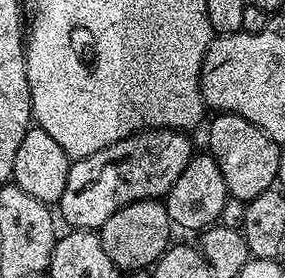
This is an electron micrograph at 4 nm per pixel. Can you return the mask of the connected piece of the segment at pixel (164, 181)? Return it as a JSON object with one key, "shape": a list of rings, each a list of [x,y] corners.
{"shape":[[[154,127],[127,136],[123,141],[115,141],[115,145],[107,145],[107,149],[99,149],[99,153],[91,153],[91,157],[74,159],[70,162],[67,173],[67,185],[63,188],[63,197],[59,204],[61,215],[65,218],[65,227],[69,229],[99,229],[119,209],[129,203],[138,203],[144,199],[160,200],[179,181],[179,173],[187,169],[195,148],[189,144],[190,136],[184,131],[173,131],[169,127]]]}

